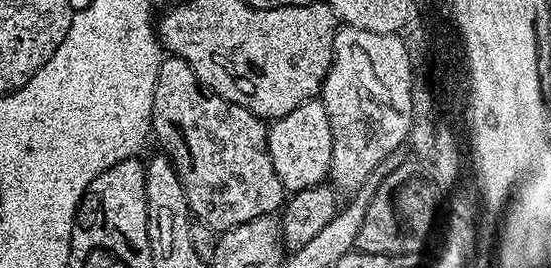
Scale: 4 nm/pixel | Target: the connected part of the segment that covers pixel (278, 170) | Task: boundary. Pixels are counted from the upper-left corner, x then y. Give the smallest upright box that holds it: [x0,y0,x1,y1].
[267,101,331,191]

